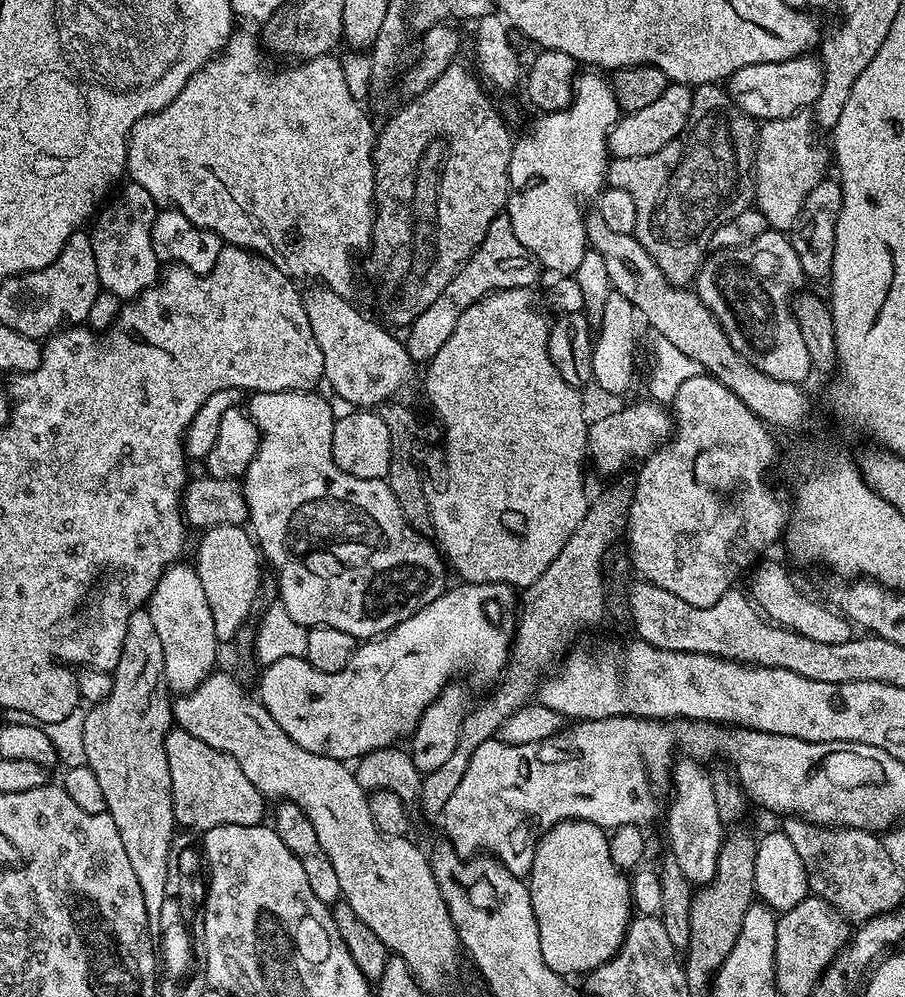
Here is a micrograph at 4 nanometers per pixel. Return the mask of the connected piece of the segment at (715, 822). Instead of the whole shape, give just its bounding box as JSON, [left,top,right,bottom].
[667,760,726,886]

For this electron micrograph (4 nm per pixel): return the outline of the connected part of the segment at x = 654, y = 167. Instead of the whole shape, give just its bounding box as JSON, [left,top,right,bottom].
[607,83,757,285]

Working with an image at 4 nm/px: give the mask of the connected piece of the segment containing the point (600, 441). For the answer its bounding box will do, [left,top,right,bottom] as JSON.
[587,398,674,472]

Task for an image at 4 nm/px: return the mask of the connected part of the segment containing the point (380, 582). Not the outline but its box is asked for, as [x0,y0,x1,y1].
[242,390,446,642]

